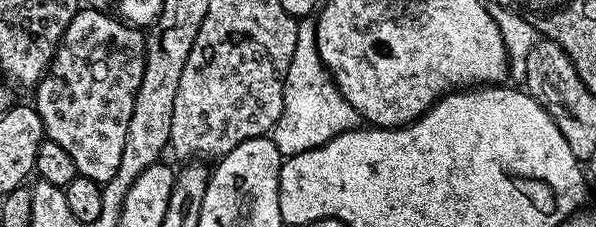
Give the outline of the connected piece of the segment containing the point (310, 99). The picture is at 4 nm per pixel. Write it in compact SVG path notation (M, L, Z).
M304 18L296 25L298 42L294 58L284 79L284 113L278 118L270 138L278 146L281 157L297 156L311 148L320 148L338 134L350 132L361 123L361 116L346 102L340 87L325 68L316 45L316 21Z

